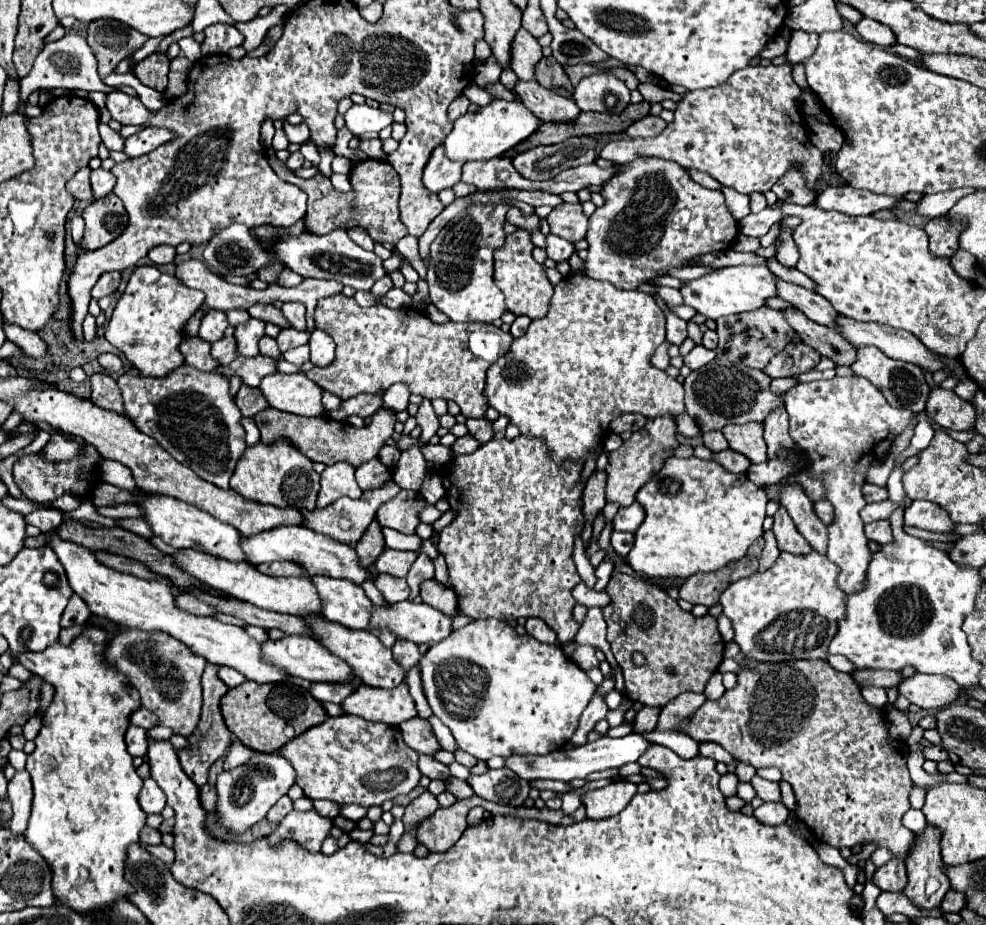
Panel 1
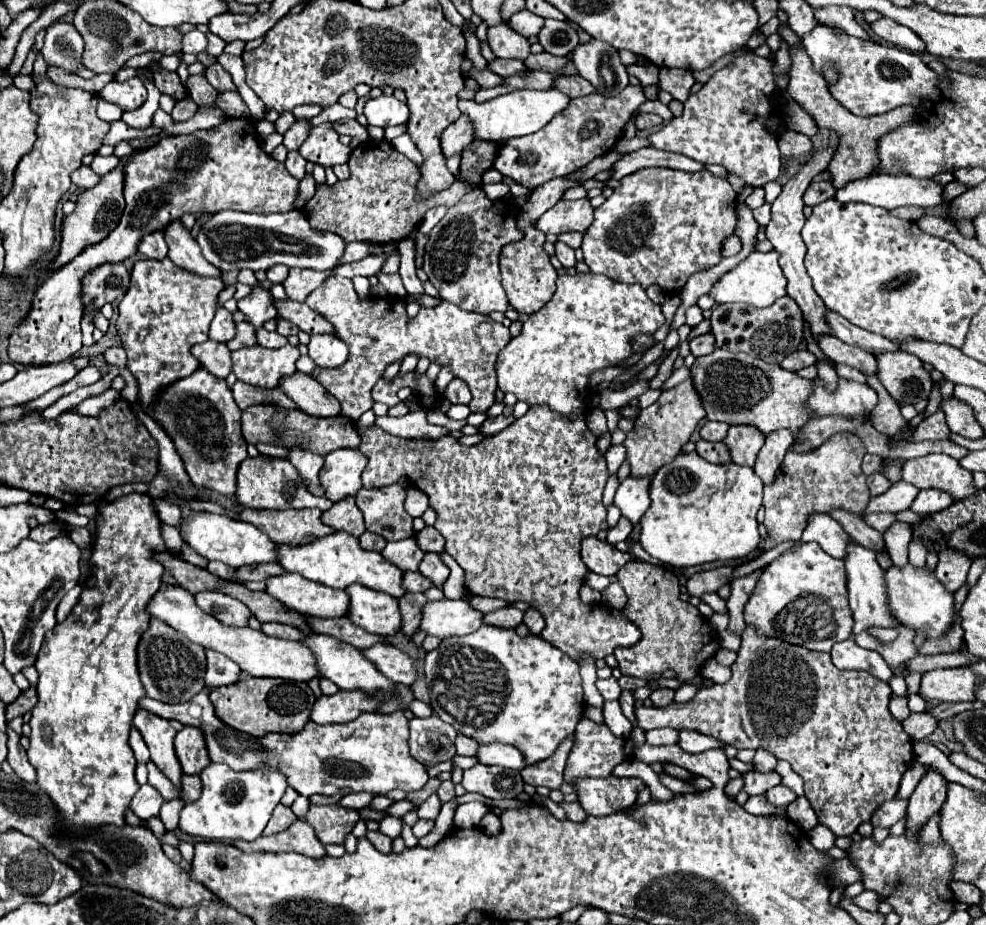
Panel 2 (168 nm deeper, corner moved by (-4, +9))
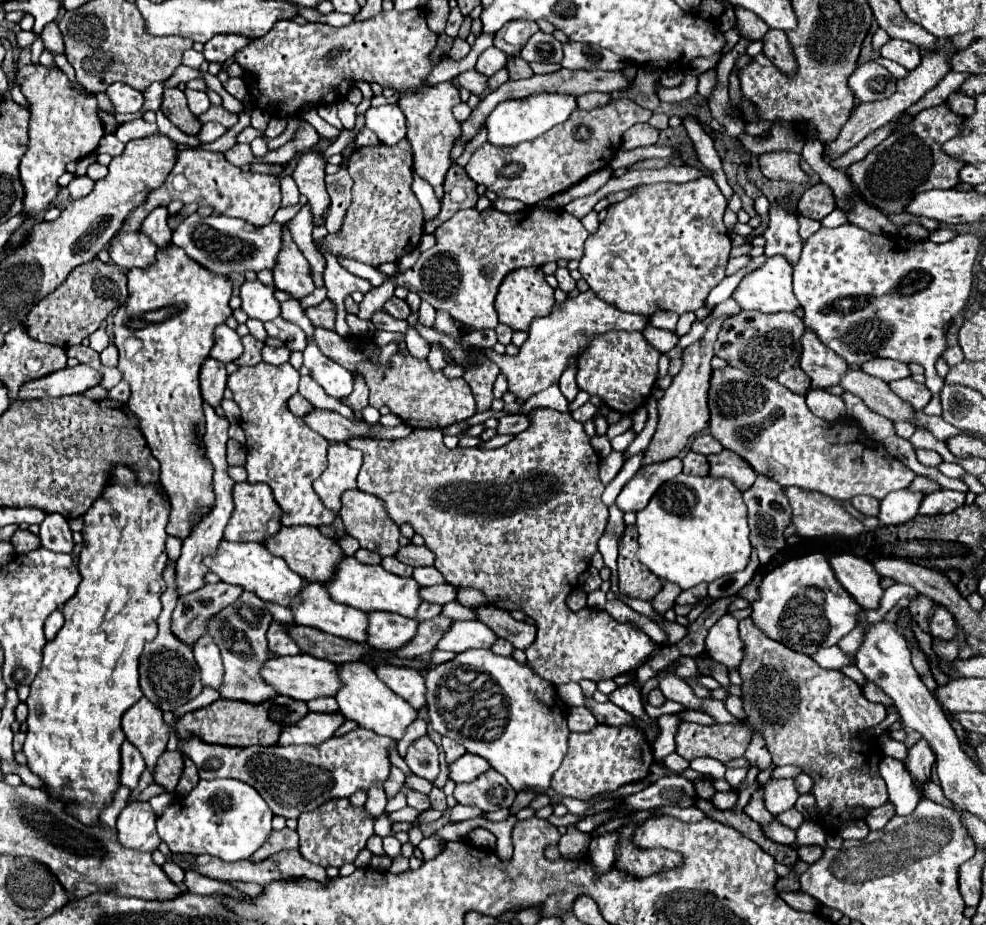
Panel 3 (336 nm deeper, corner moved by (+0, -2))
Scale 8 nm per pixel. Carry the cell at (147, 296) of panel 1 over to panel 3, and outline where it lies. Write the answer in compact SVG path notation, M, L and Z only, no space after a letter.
M172 244L172 248L158 250L156 264L150 268L132 268L128 272L128 292L126 304L118 308L114 316L114 344L120 352L118 370L122 372L122 380L130 386L128 406L140 420L140 430L160 462L160 482L166 488L172 506L166 532L184 540L198 522L198 514L214 504L212 464L202 454L204 448L198 446L198 424L204 420L198 370L214 346L214 328L232 314L232 308L228 306L232 284L226 276L212 276L206 268L186 256L182 248Z

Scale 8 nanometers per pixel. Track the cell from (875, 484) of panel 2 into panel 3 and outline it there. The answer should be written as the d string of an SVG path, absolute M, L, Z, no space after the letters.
M854 496L852 506L856 510L860 510L862 514L866 514L866 516L876 516L878 510L880 510L880 502L872 496Z

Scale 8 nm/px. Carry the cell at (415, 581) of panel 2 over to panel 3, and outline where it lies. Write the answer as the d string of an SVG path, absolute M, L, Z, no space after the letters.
M442 584L442 586L428 586L420 590L422 600L430 600L434 604L448 604L456 598L456 590L450 584Z

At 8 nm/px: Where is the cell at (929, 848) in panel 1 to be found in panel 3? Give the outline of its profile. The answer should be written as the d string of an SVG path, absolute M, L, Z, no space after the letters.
M922 738L920 742L916 742L912 748L908 748L908 756L906 756L906 768L912 774L912 782L914 788L922 794L922 786L926 782L930 782L930 772L934 766L934 752L930 750L928 742Z

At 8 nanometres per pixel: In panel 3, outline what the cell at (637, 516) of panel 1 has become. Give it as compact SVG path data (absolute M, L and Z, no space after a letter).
M672 458L666 462L642 466L636 476L622 488L622 492L616 498L616 506L622 512L640 512L650 502L652 494L658 490L662 482L668 482L670 478L678 476L682 472L682 460Z

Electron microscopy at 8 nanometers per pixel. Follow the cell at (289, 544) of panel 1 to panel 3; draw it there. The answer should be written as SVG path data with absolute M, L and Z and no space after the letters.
M344 556L338 562L338 568L334 570L334 576L324 582L324 588L328 588L328 594L334 602L346 604L352 608L358 608L362 612L382 610L382 612L396 612L406 618L416 616L416 608L420 606L420 586L414 582L414 578L402 578L386 572L380 564L368 566L358 562L354 556Z

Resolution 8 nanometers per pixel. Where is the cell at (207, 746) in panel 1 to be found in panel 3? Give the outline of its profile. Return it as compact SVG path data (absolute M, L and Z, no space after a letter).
M166 750L156 766L154 780L162 786L166 786L168 792L174 792L184 768L184 754L180 750Z

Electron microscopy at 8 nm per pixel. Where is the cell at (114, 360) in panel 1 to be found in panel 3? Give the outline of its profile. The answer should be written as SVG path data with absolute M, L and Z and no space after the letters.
M110 344L106 350L100 352L100 360L104 366L116 366L118 364L118 350L114 344Z

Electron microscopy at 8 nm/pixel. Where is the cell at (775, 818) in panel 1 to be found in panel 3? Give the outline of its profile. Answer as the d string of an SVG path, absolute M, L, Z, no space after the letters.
M788 778L788 780L770 780L766 784L764 802L766 802L766 808L774 816L790 810L796 800L798 800L798 792L794 788L794 780L792 778Z

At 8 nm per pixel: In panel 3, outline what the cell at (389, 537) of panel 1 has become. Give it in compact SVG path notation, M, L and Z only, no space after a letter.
M435 566L415 568L412 574L415 581L420 586L434 586L434 584L444 584L442 574L436 570Z

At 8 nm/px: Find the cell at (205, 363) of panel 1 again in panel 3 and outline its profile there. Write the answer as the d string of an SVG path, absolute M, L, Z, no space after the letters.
M208 356L202 362L200 368L200 388L202 388L202 398L212 406L220 406L222 402L222 394L226 388L226 366L220 360L212 360L212 356Z

